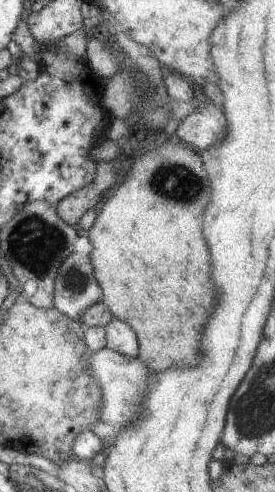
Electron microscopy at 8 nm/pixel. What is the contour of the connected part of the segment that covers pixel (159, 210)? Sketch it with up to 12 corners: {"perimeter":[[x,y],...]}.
{"perimeter":[[199,152],[138,157],[85,233],[154,372],[198,365],[216,287]]}

